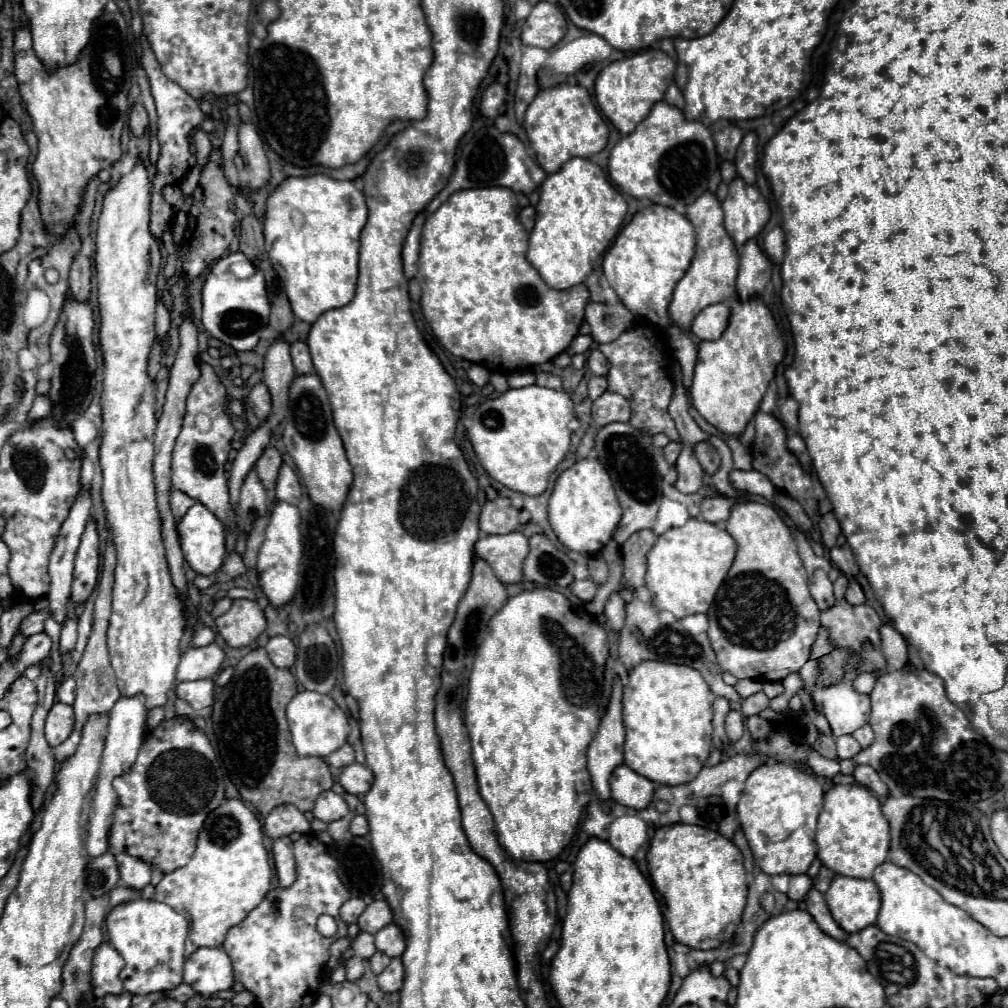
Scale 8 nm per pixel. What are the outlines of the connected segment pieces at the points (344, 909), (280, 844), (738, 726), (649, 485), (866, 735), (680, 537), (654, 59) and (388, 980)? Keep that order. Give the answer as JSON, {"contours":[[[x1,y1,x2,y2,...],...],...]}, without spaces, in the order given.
{"contours":[[[358,897,348,899,348,901,340,907,340,919,342,919,344,923,356,923,358,917,362,915,364,907,366,907,366,903,364,903,362,899,358,899]],[[288,837,276,839,272,845,272,855,274,855,274,865,276,865,278,879,280,879,280,887,290,887,296,881,296,863,294,863,294,853,292,853,292,841]],[[730,711,726,717,726,733,730,741,738,741,744,733,744,715,740,711]],[[610,423,598,429,594,451,596,451,596,459,610,473,622,507,622,519,614,539,618,543,624,543,632,533,642,529,652,529,662,499,662,477,656,469,656,461,648,449,644,435,638,429,634,429,630,423]],[[864,725,864,727,856,729,852,735,854,735,854,739,856,739,862,747,870,747,872,741,874,741,874,733,872,733,872,727,870,727,870,725]],[[690,519,684,527,662,533,648,553,646,587,652,593,652,603,658,611,670,611,676,619,706,613,722,585,732,559,736,557,736,543,720,525,702,519]],[[646,49,606,65,596,79,596,101,600,111,610,119,610,123,622,133,630,135,636,125,648,115,654,103,662,101,668,85,672,83,676,63,660,49]],[[394,957,392,963,378,975,378,985,384,993,392,993,392,991,400,991,404,983,404,967,400,957]]]}

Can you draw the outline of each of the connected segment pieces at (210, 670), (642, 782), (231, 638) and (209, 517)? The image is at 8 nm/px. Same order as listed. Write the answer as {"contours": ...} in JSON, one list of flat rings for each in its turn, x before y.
{"contours":[[[210,643,206,647,190,647,182,653,176,679,178,681,196,681,196,679,210,679,218,675,220,665,224,661,224,651]],[[620,765,614,771,614,775,610,779,610,787,612,787,612,799,618,801,620,805,626,805,632,809,648,807,654,791,656,791,656,787,650,779,634,773,626,765]],[[236,599,232,607,216,619,218,635,234,649,246,647,256,641,266,625,268,621,264,611,256,601,250,599]],[[194,503,178,525,182,553,190,567,200,575,214,575,224,565,226,527,202,503]]]}

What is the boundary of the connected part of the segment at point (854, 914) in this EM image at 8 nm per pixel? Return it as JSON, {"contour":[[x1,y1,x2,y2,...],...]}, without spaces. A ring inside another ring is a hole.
{"contour":[[836,875,824,897,832,917,846,933,856,933,876,923,880,893,872,879]]}

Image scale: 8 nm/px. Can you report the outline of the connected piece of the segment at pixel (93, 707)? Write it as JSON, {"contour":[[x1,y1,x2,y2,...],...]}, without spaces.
{"contour":[[108,541,108,549,106,549,106,555,104,555,104,571,102,571,100,585,98,585,98,599,94,603,92,635,90,635,90,641,86,645,84,657,78,663,76,673,74,673,74,681,78,683,78,697,76,697,76,703,74,703,76,725,74,725,72,735,62,745,58,745,54,749,56,751,56,761,64,761,68,755,72,755,76,751,78,741,80,741,80,731,82,731,82,725,86,723,88,715,108,713,114,707,114,703,120,699,120,691,118,691,118,685,116,685,116,675,112,671,110,657,108,657,108,647,106,647,106,629,108,629,108,619,110,619,110,599,112,599,110,593,112,593,112,583,114,583,114,565,116,565,116,555,114,555,112,541]]}

